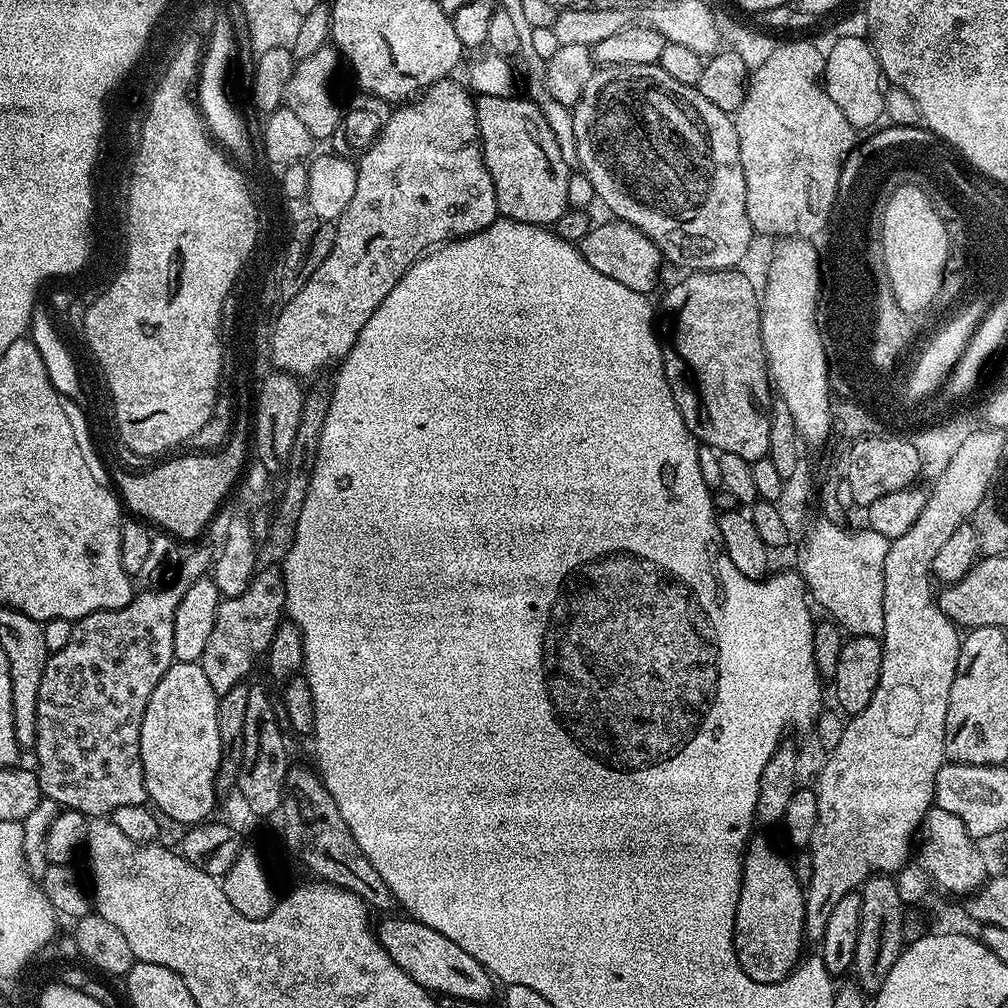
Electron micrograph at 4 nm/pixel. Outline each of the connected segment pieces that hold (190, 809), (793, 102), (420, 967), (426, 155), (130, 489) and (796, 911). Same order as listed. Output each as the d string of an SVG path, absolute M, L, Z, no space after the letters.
M199 662L173 663L172 668L166 670L166 674L162 674L158 686L154 686L154 694L150 694L150 702L142 718L140 757L148 800L154 805L156 812L170 814L170 818L178 818L178 822L186 826L205 823L211 817L208 815L218 799L216 771L220 765L218 697Z
M808 40L777 43L770 58L751 73L746 98L734 113L746 192L794 192L784 196L782 226L753 222L764 231L809 233L820 228L832 191L838 190L843 163L858 144L857 129L846 122L823 86L824 57Z
M396 914L389 915L375 929L386 954L390 954L390 958L398 962L403 972L414 978L414 982L418 982L418 986L427 992L437 997L460 998L484 1006L492 996L494 978L484 969L482 962L478 962L478 958L473 958L471 954L466 954L466 950L462 950L462 946L457 946L455 942L450 942L450 938L438 934L438 930L430 930L430 926L420 920L403 919L399 920Z
M452 78L439 80L419 96L401 103L370 150L359 157L354 198L350 198L350 206L334 221L334 246L330 254L326 254L326 262L322 262L322 266L310 274L310 282L288 300L271 330L271 363L279 371L305 378L315 377L320 374L315 372L331 364L332 367L339 365L350 354L358 334L362 334L362 326L370 322L370 314L382 306L382 298L394 290L415 260L449 240L481 232L498 218L494 182L490 170L486 170L484 152L480 148L476 100L463 83L454 81Z
M242 429L236 432L236 440L228 451L212 455L191 454L176 456L165 464L153 463L143 472L117 471L114 487L133 517L163 530L167 535L180 540L192 540L205 535L213 517L221 511L220 503L228 496L228 491L241 479L246 468L246 455L250 452L250 432Z
M759 834L753 835L749 839L744 854L744 873L736 911L736 925L732 927L732 945L736 947L740 969L750 978L754 978L754 982L779 984L780 981L787 980L792 969L800 963L802 959L800 947L805 947L806 944L804 938L805 899L806 892L794 874L792 860L784 857L766 837Z

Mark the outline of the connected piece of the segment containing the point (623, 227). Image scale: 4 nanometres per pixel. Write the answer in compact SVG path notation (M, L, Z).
M608 218L605 224L593 223L592 229L582 238L578 245L582 258L594 266L594 270L606 274L606 278L614 278L614 282L622 282L622 286L630 286L630 290L651 293L656 284L656 275L660 272L662 255L646 234L622 220Z

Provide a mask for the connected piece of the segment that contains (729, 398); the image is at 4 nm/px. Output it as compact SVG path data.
M714 269L712 271L689 271L685 280L680 280L664 296L664 313L658 316L658 339L660 353L664 359L664 373L668 379L670 390L674 394L674 402L690 430L701 445L716 449L717 453L729 452L738 454L738 458L746 458L749 462L765 459L770 446L770 409L774 403L773 393L770 391L770 377L768 374L768 359L764 357L764 343L760 337L759 316L757 307L753 303L753 294L734 270Z

